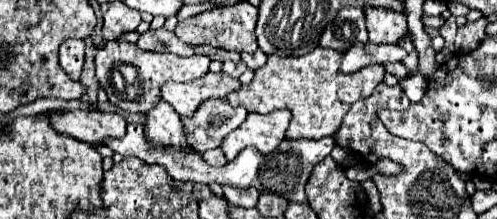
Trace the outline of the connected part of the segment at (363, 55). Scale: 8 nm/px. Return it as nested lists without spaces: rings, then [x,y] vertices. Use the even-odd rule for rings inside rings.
[[[354,44],[342,54],[342,70],[344,74],[358,72],[370,64],[386,64],[386,62],[402,62],[406,58],[406,50],[396,44]]]

